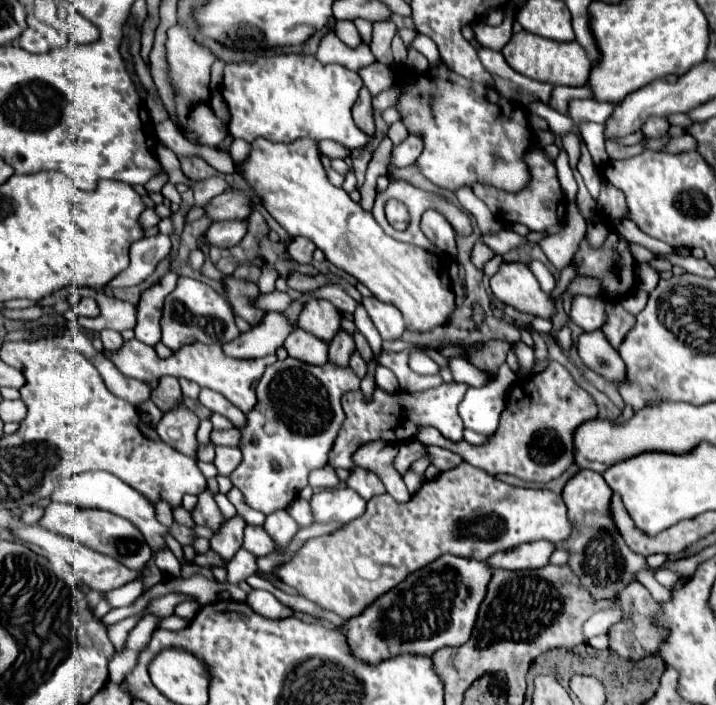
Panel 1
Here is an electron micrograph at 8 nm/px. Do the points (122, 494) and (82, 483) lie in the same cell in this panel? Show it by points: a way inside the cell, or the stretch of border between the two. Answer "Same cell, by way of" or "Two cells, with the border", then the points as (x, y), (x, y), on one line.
Same cell, by way of (119, 495)

